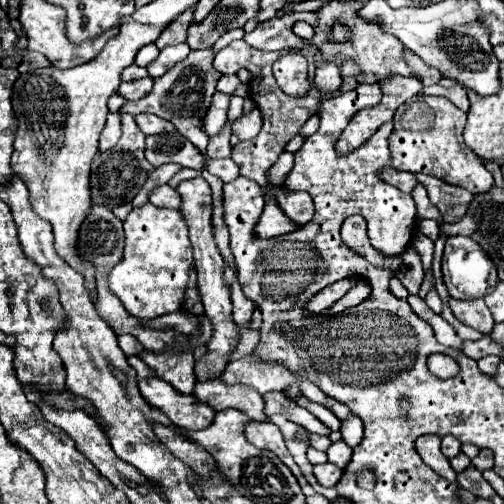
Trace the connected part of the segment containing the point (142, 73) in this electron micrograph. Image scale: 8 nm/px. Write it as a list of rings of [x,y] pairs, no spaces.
[[[130,65],[122,73],[122,81],[136,81],[136,79],[144,79],[144,77],[150,77],[148,69],[146,67],[138,67],[138,65]]]

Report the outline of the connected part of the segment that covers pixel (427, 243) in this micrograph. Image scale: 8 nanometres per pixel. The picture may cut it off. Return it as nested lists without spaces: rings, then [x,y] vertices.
[[[416,233],[416,237],[414,237],[414,241],[412,241],[412,245],[416,247],[416,251],[420,253],[420,257],[422,257],[422,263],[424,263],[424,269],[430,269],[430,265],[432,265],[432,251],[434,251],[434,241],[432,239],[428,239],[424,233]]]

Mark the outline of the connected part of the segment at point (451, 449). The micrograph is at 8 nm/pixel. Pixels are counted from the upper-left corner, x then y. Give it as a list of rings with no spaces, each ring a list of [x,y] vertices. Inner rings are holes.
[[[444,437],[442,439],[442,449],[444,449],[444,455],[448,457],[448,459],[452,459],[452,457],[456,457],[458,453],[460,453],[460,441],[456,439],[456,437]]]

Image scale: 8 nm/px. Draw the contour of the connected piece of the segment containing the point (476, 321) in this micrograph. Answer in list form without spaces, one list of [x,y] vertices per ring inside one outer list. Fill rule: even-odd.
[[[450,299],[450,309],[458,321],[462,321],[464,325],[468,325],[480,333],[490,333],[492,327],[496,325],[484,299],[472,299],[472,301]]]

